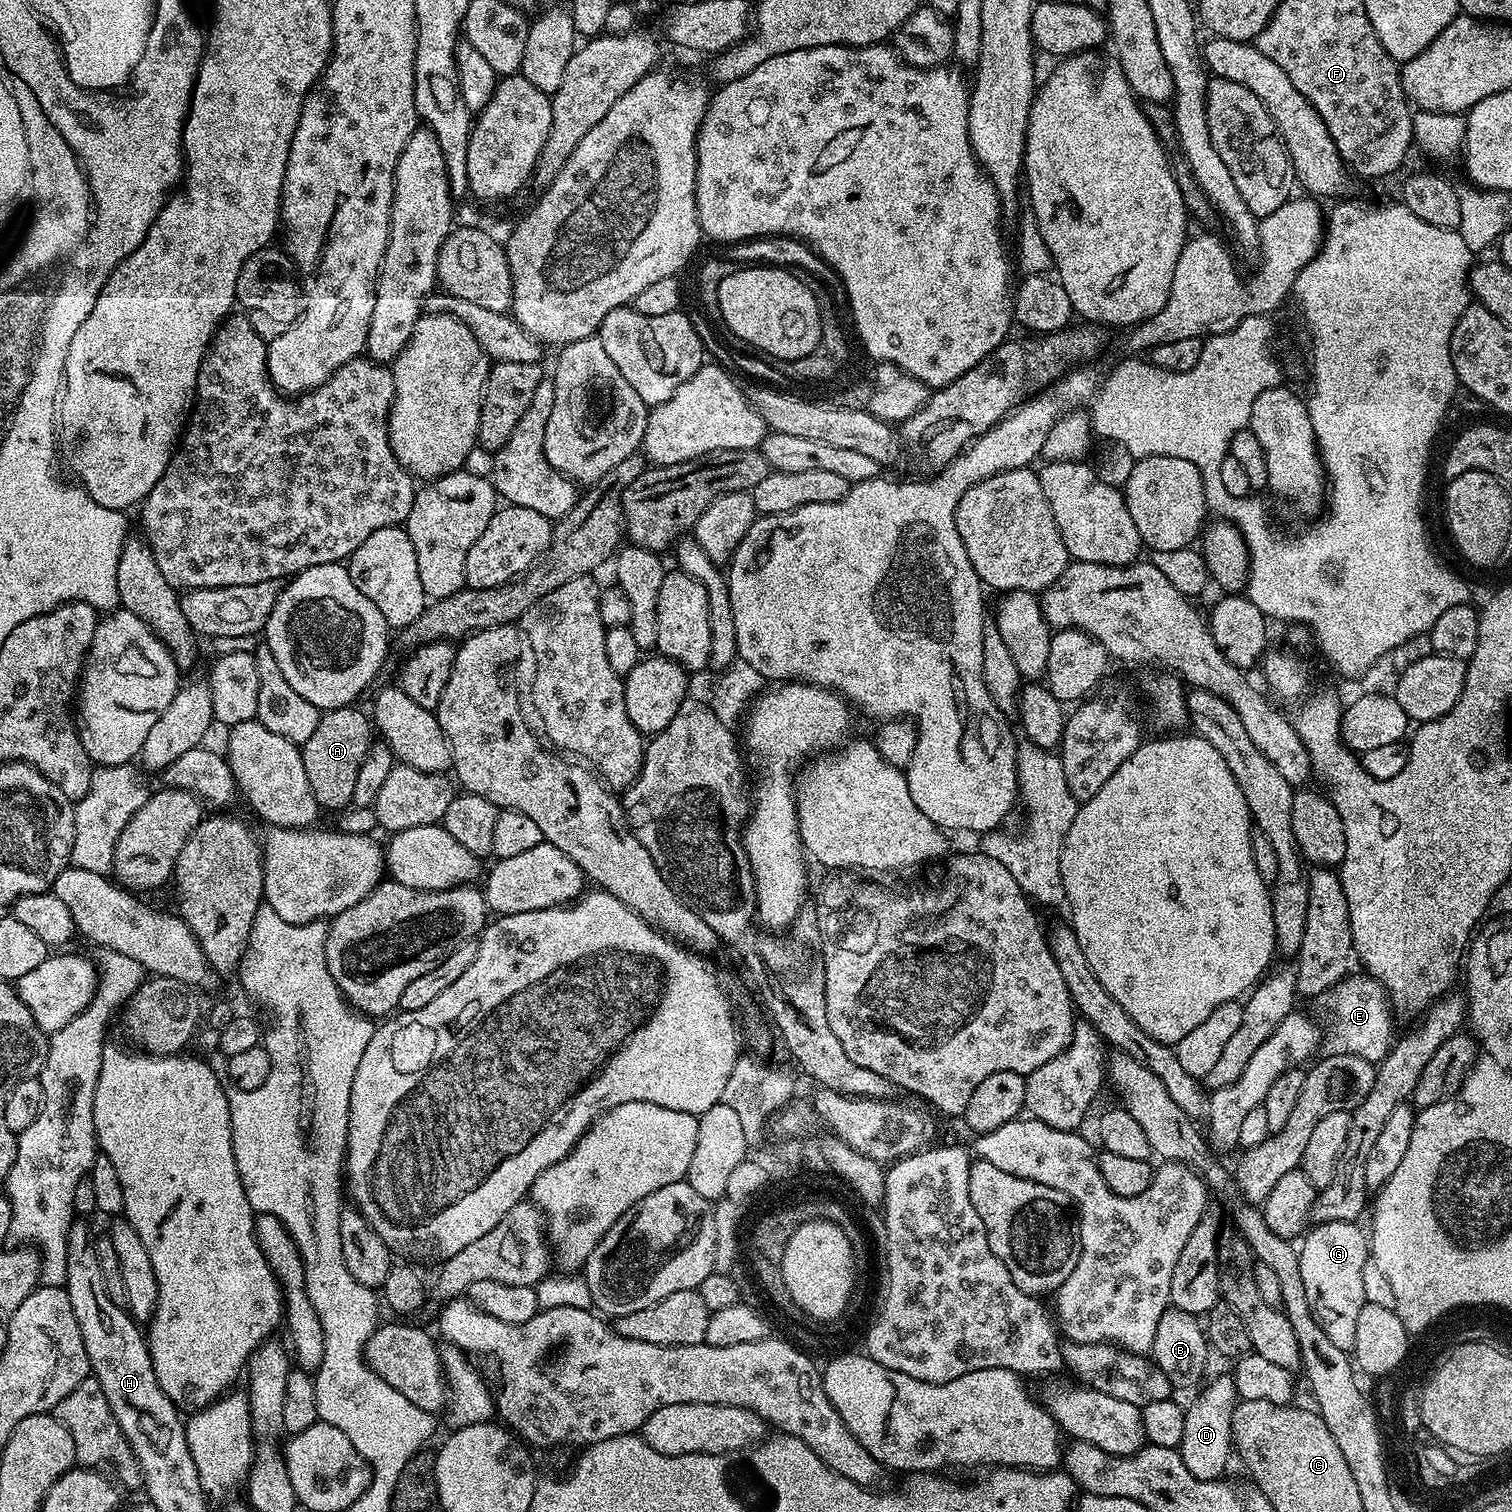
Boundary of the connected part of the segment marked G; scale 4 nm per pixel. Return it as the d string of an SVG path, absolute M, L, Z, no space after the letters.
M1335 1220L1307 1229L1299 1245L1302 1266L1302 1286L1306 1286L1306 1302L1314 1314L1314 1322L1322 1326L1326 1338L1338 1346L1338 1350L1351 1353L1358 1314L1365 1304L1362 1290L1362 1266L1370 1259L1370 1240L1351 1220Z

